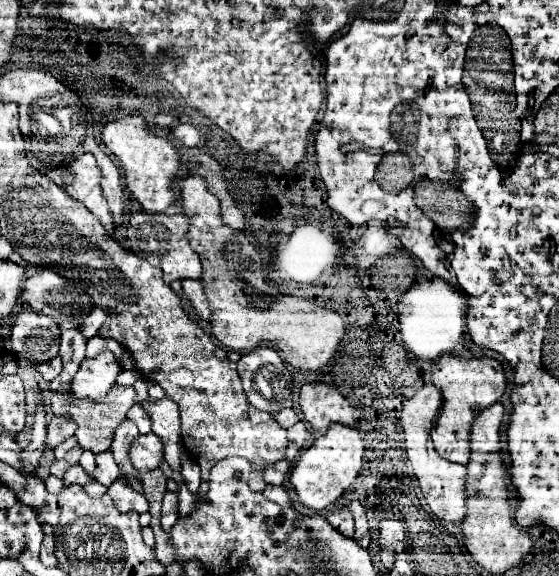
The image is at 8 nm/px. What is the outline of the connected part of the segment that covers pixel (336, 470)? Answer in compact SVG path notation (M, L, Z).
M331 424L327 434L319 436L309 450L301 454L301 458L293 464L289 482L293 484L297 498L303 506L321 512L329 504L333 504L359 476L361 462L363 462L363 452L361 442L359 442L359 432L355 428L343 426L343 424Z

